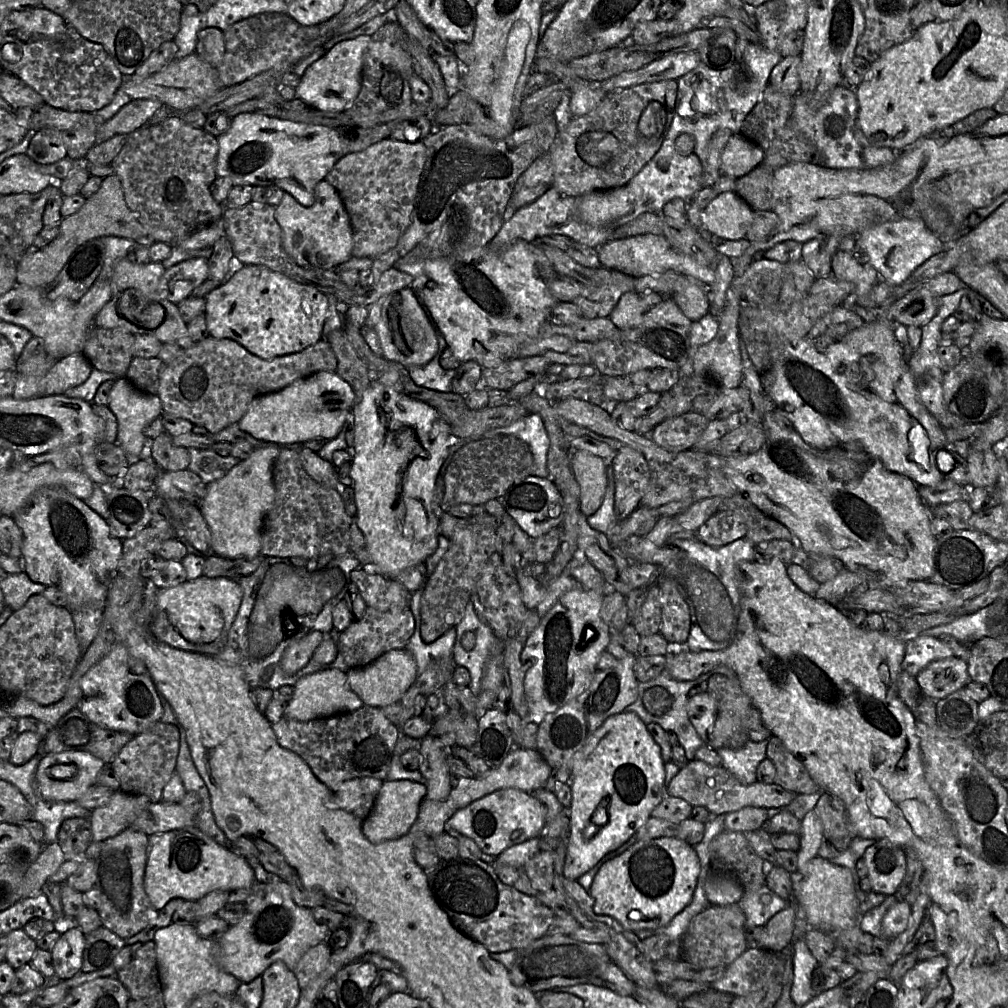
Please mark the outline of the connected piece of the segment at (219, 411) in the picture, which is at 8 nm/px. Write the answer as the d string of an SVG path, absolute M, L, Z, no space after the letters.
M208 336L193 347L183 349L173 362L164 364L159 374L157 396L163 413L186 419L215 434L237 424L256 397L279 391L316 372L336 372L336 369L336 356L324 338L300 352L266 360L231 339Z

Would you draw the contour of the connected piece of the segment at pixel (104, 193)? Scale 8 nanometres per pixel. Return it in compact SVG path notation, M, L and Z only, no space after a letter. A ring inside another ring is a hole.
M113 173L105 178L97 192L86 199L85 204L75 214L62 218L59 223L59 234L48 245L42 248L31 247L16 264L17 285L46 289L59 275L75 249L94 238L107 236L135 240L137 243L154 243L148 241L148 233L135 218L127 206L119 178Z

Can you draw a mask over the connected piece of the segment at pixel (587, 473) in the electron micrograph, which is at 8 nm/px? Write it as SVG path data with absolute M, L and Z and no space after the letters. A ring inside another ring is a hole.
M573 450L570 466L580 487L581 512L589 517L598 511L605 496L608 480L604 458Z

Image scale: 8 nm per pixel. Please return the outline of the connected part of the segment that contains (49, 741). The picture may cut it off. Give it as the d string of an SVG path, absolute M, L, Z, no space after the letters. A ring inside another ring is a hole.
M74 708L63 716L45 735L42 741L42 754L71 750L85 751L102 760L105 765L110 765L133 736L131 733L99 727L91 722L78 708Z

